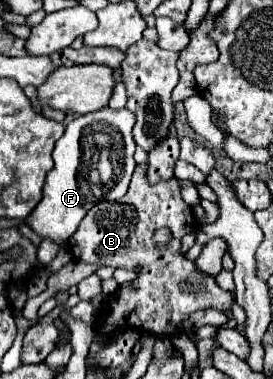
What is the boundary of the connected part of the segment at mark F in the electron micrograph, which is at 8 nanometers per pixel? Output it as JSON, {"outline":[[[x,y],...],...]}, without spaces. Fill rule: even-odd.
{"outline":[[[105,106],[97,112],[75,116],[55,144],[55,168],[47,174],[41,202],[25,222],[43,238],[49,236],[59,244],[65,244],[91,206],[103,200],[123,198],[135,172],[135,140],[131,134],[133,124],[135,114],[127,108],[113,110]]]}

